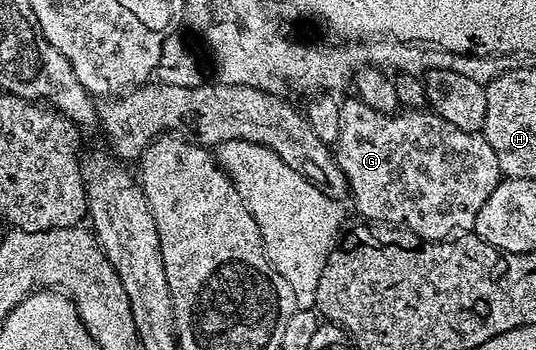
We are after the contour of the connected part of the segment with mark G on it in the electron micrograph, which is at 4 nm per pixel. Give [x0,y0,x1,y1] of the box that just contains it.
[334,98,502,242]

